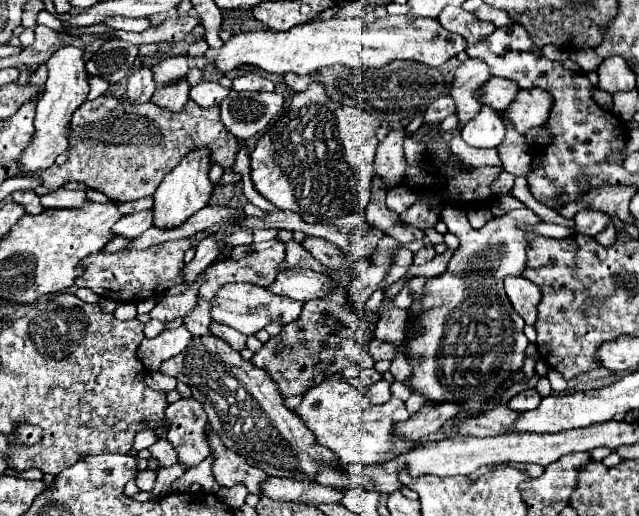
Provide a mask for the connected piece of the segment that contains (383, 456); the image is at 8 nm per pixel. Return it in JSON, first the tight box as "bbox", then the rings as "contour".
{"bbox":[295,377,419,465],"contour":[[[335,377],[323,379],[321,383],[309,387],[301,395],[301,403],[295,407],[295,413],[315,435],[315,443],[329,447],[341,465],[385,463],[419,445],[411,441],[395,441],[393,425],[411,415],[401,399],[391,397],[391,401],[385,405],[369,405],[367,397],[357,395],[357,389],[353,385]]]}

